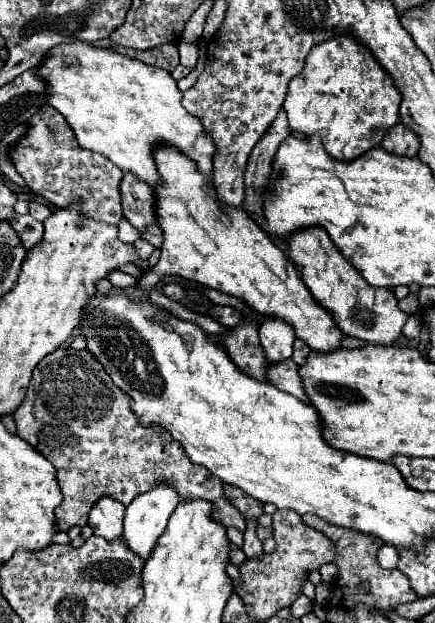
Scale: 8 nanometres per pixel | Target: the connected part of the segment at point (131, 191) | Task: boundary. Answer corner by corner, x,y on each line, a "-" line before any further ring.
125,174
121,182
123,216
143,234
147,226
157,224
155,192
145,182
139,182
133,174

